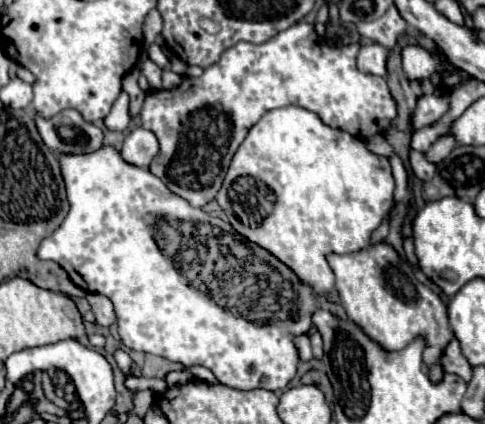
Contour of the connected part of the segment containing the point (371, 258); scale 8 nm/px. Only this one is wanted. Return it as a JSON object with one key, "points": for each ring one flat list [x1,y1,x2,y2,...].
{"points":[[379,243,349,255,333,253,327,257,327,261,337,277,335,289,339,291,347,317,353,319,353,323,357,323,369,335,369,339,373,339,385,351,403,349,417,337,425,339,423,363,429,367,431,381,441,383,445,375,441,357,453,339,445,301,433,289,419,283,411,271,411,265,403,261,387,243]]}

